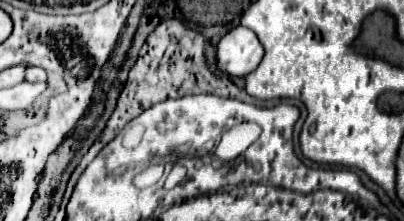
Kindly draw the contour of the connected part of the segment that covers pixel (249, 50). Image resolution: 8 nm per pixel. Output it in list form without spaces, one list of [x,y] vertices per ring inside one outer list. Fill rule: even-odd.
[[[238,25],[218,43],[218,69],[228,75],[248,75],[264,57],[264,47],[256,33]]]

